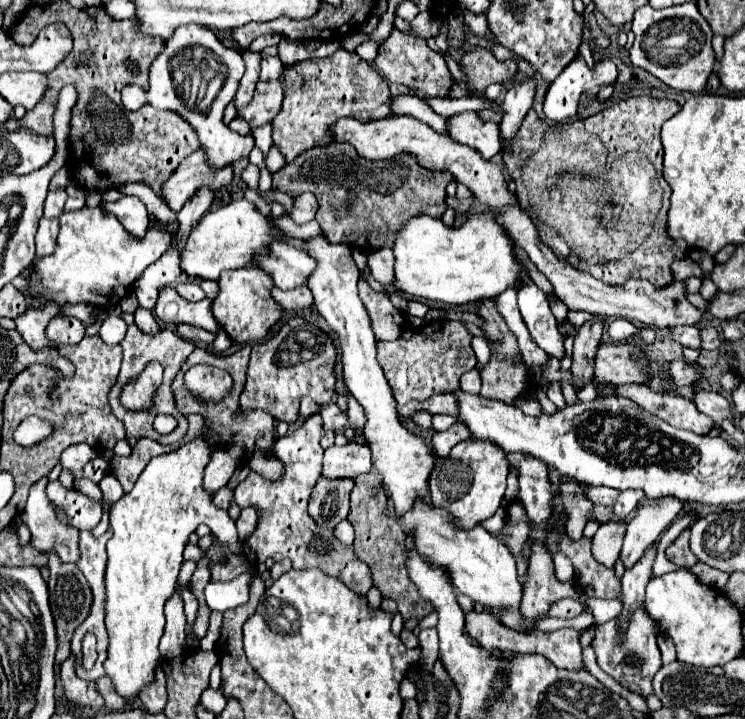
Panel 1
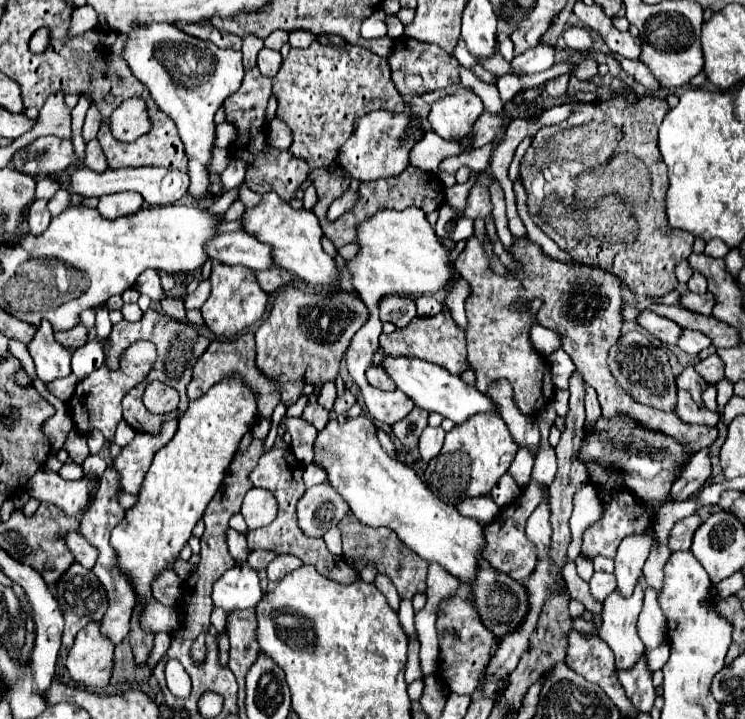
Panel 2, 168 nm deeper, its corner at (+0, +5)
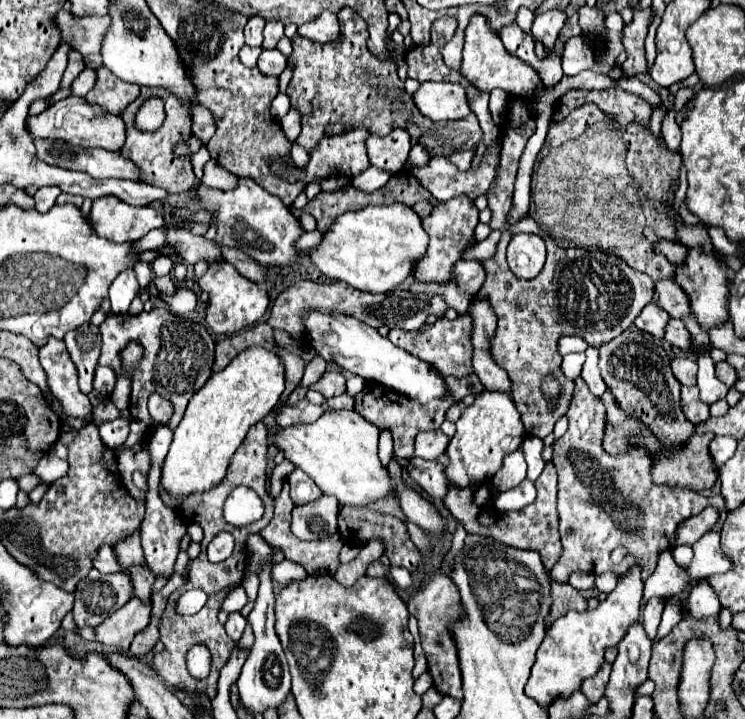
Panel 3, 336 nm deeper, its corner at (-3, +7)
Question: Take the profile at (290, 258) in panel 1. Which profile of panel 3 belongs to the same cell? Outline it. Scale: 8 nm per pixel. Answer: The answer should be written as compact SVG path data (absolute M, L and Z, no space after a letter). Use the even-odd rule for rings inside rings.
M170 229L168 233L168 245L176 249L176 253L186 263L198 263L198 261L220 261L222 259L222 243L214 239L204 239L202 235L194 235L190 229Z

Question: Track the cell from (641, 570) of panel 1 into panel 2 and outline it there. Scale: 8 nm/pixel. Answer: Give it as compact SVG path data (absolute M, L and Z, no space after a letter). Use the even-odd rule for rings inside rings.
M637 585L629 599L623 599L619 593L611 593L603 603L603 625L599 629L599 637L605 639L605 643L613 649L617 669L629 669L633 667L633 663L637 663L637 659L641 659L641 655L645 655L645 645L637 633L637 617L641 613L641 607L643 607L641 585Z

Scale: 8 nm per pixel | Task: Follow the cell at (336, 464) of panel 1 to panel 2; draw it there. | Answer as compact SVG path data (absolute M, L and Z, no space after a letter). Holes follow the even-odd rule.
M305 465L303 483L305 483L305 489L309 489L313 485L319 485L319 483L325 483L325 471L315 467L315 465Z

